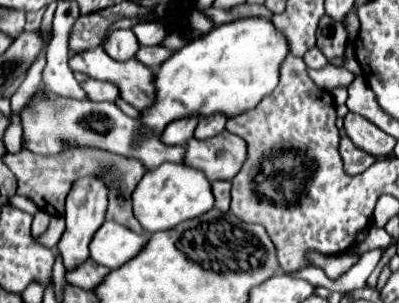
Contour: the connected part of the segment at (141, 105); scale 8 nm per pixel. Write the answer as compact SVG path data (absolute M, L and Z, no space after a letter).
M102 47L78 53L70 57L70 69L72 71L80 71L90 75L92 79L102 79L102 81L112 81L118 89L120 89L120 97L130 103L132 107L136 107L138 111L144 111L146 107L150 107L150 103L154 101L154 71L142 63L138 63L138 59L130 59L126 63L118 63L114 59L110 59L106 55L106 51Z

